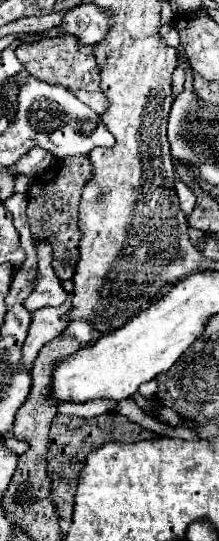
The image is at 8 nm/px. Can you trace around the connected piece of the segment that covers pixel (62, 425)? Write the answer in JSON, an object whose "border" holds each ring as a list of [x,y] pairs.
{"border":[[[107,412],[97,418],[75,418],[75,416],[61,416],[57,414],[51,422],[51,432],[49,432],[49,476],[53,478],[53,504],[57,508],[59,518],[71,520],[73,516],[73,504],[75,504],[75,490],[77,490],[77,478],[85,466],[85,458],[89,452],[95,448],[101,448],[107,442],[139,442],[139,440],[151,440],[159,438],[159,434],[149,432],[141,428],[139,424],[131,422],[129,418],[121,416],[119,412]]]}

